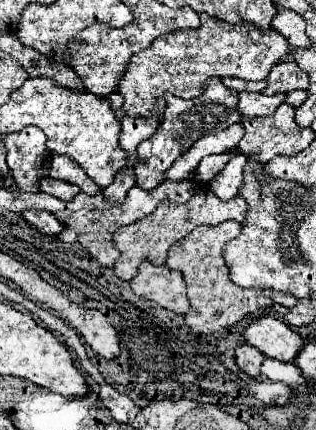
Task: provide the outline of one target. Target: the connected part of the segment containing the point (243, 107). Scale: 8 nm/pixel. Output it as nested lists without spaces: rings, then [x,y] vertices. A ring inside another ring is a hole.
[[[240,93],[240,101],[236,105],[236,109],[240,111],[242,119],[250,119],[250,117],[268,117],[276,111],[276,107],[280,103],[284,103],[286,95],[284,93],[276,93],[276,95],[264,95],[264,93]]]

